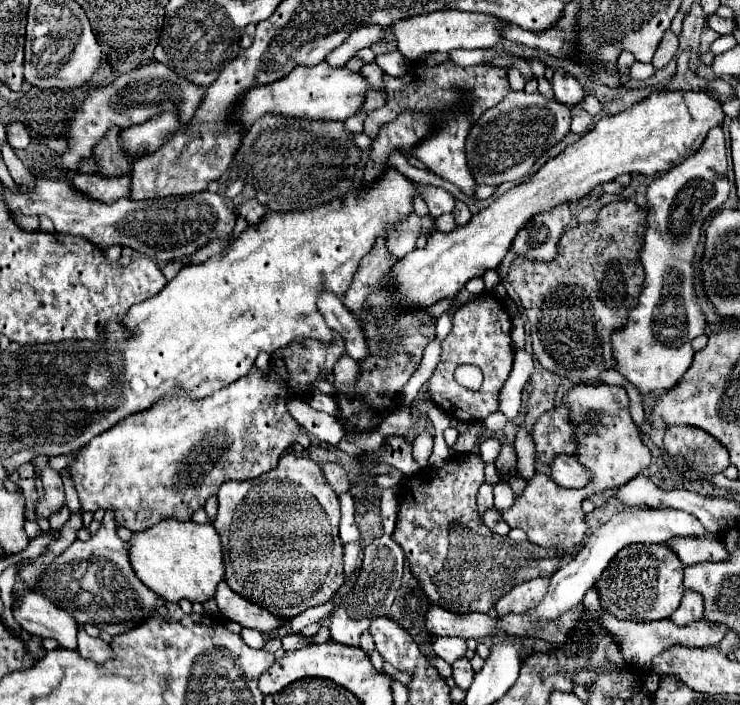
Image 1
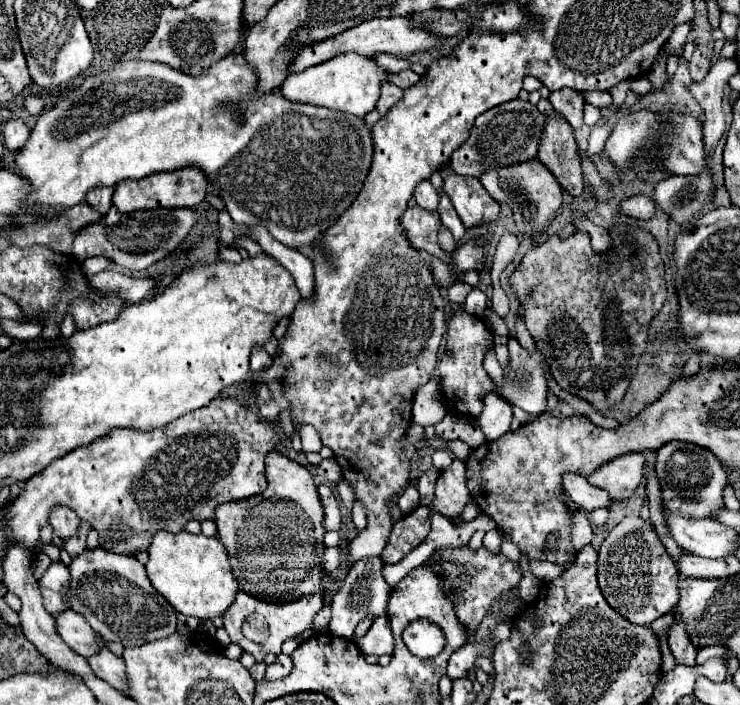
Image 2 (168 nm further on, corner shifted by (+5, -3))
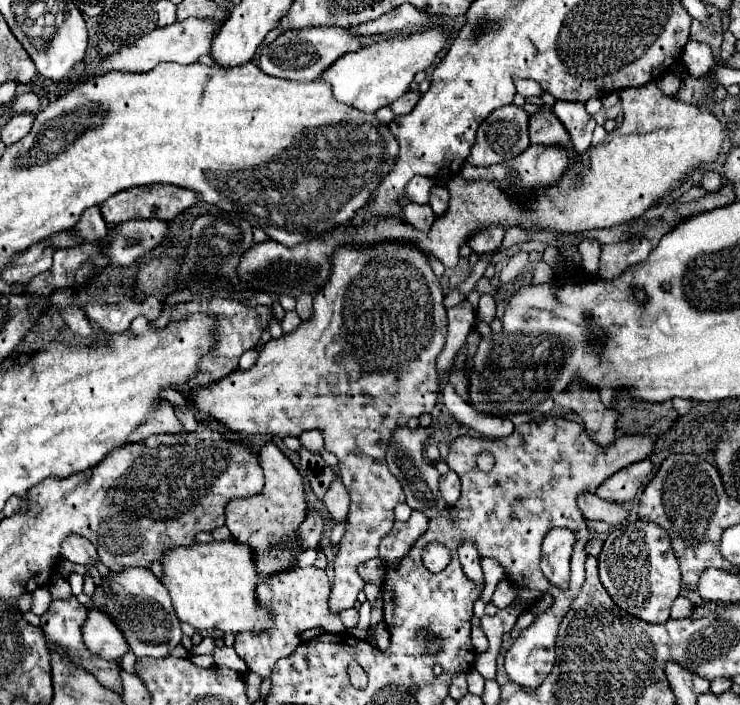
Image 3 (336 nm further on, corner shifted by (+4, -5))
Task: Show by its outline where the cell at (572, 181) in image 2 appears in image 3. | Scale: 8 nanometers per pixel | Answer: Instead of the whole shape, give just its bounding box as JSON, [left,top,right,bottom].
[529,110,571,150]

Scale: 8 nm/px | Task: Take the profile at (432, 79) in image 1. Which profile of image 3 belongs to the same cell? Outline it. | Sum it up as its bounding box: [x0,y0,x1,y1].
[469,228,505,254]

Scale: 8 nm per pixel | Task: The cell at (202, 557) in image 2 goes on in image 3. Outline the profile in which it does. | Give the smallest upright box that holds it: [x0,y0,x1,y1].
[163,540,273,636]

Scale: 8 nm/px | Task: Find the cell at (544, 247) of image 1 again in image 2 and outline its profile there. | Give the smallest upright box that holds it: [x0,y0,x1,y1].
[480,158,562,236]

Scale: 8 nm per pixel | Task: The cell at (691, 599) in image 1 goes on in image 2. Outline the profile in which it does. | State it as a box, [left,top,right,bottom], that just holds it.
[668,622,696,664]

